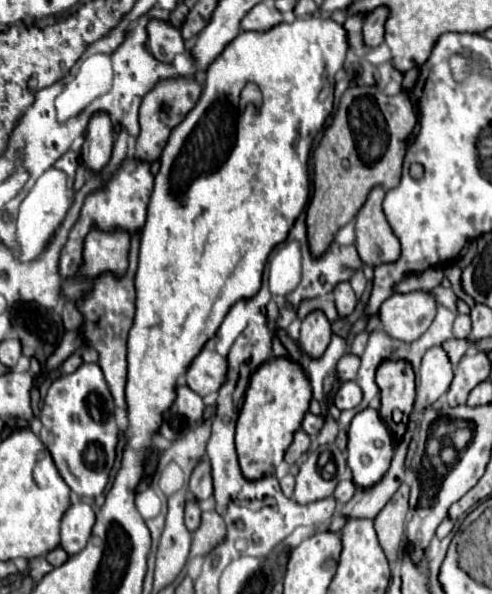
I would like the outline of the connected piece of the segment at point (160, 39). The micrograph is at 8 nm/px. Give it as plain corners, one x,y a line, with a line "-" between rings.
152,19
146,29
148,29
148,49
158,61
172,63
172,59
178,53
184,53
184,39
180,37
180,31
172,27
168,21

